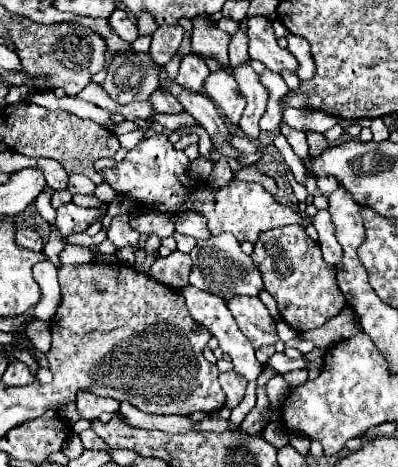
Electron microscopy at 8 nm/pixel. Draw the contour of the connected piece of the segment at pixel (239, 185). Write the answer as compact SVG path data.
M155 134L151 138L143 138L137 148L127 152L123 162L103 170L101 174L103 180L119 196L125 196L133 202L139 202L163 214L179 214L187 210L199 212L207 218L207 226L213 236L221 232L231 232L239 242L247 240L255 244L259 232L263 230L271 230L287 224L309 226L313 222L311 218L303 218L299 212L291 210L289 206L275 202L275 198L259 184L249 184L233 178L223 188L211 190L209 186L205 186L205 182L191 180L187 168L189 168L189 158L183 152L175 150L167 136Z

